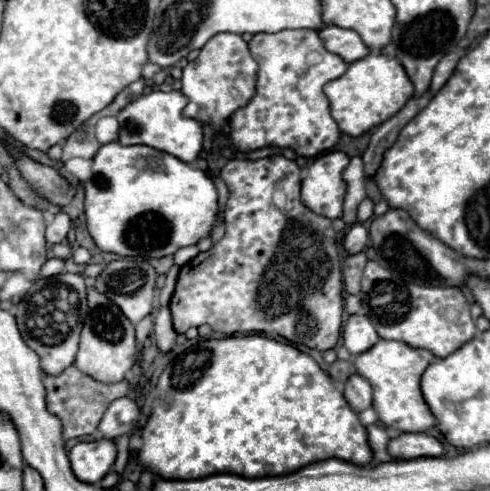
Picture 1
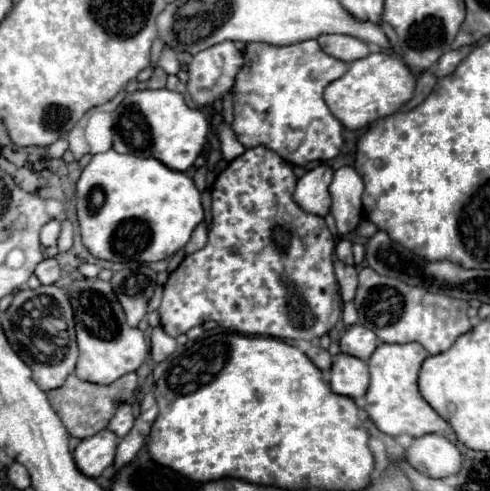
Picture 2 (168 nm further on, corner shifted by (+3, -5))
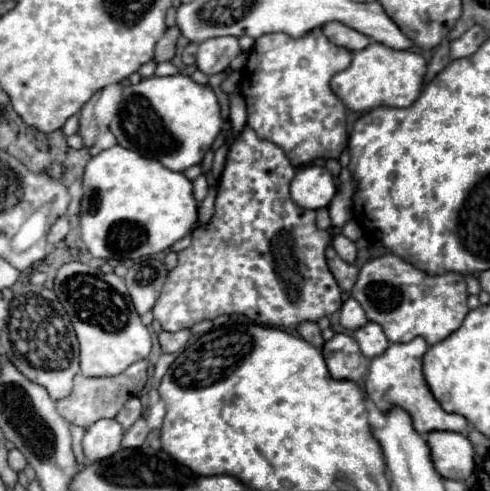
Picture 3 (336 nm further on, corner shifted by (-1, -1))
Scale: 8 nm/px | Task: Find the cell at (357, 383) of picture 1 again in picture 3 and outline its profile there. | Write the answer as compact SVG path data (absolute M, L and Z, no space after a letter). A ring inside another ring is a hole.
M344 333L334 335L334 339L324 343L322 355L334 379L358 383L368 373L370 359L360 353L358 343L350 335L344 335Z

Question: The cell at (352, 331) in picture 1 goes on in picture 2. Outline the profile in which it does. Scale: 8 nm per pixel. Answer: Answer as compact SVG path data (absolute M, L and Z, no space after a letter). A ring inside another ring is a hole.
M352 325L340 339L342 353L360 357L362 361L366 361L376 347L378 347L378 337L364 325Z

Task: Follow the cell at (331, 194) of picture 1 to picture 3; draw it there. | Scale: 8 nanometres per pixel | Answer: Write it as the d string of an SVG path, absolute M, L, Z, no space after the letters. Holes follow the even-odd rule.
M312 165L296 173L290 195L302 209L324 209L336 193L336 183L324 165Z

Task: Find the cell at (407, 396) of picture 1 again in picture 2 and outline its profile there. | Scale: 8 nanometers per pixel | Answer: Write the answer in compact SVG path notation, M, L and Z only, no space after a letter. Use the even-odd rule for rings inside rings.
M382 343L366 361L370 369L370 385L366 391L366 413L374 421L374 425L392 437L410 435L422 437L428 433L446 433L448 423L424 401L418 391L418 371L422 361L428 357L428 351L420 343L404 343L390 345Z

